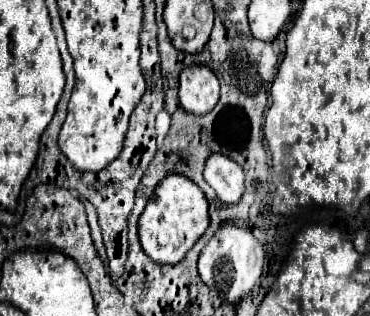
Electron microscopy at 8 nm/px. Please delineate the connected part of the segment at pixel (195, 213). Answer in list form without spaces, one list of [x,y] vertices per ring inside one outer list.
[[[183,174],[165,176],[151,194],[141,218],[139,240],[143,252],[159,264],[177,264],[209,226],[209,202],[203,190]]]

